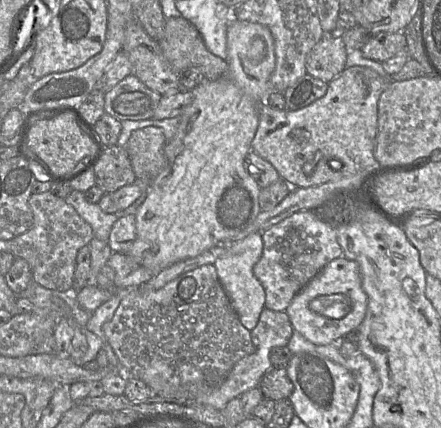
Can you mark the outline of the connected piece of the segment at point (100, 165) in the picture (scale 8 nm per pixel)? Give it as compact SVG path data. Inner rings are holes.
M118 145L107 147L93 169L96 184L106 193L114 193L136 181L128 153Z

